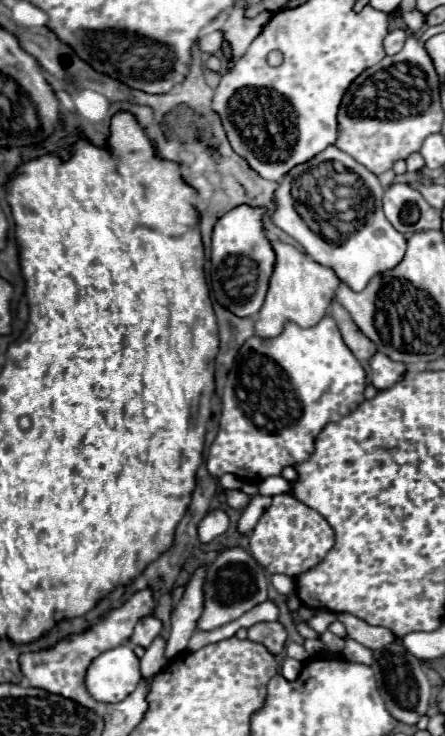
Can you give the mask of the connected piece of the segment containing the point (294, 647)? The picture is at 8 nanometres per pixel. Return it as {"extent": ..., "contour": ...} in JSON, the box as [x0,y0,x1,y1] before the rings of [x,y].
{"extent":[285,643,309,662],"contour":[[[297,643],[287,645],[285,651],[288,657],[295,658],[301,662],[304,662],[309,658],[309,654],[304,646]]]}

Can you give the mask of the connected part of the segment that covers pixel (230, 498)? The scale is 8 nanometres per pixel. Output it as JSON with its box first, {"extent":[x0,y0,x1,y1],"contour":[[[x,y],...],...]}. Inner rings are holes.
{"extent":[225,490,249,508],"contour":[[[225,490],[225,496],[231,508],[243,508],[249,502],[249,496],[245,496],[241,490]]]}

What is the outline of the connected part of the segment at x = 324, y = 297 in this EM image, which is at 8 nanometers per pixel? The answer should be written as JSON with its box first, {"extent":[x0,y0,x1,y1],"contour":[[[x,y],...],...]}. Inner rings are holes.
{"extent":[255,242,341,338],"contour":[[[273,242],[273,250],[277,254],[277,264],[269,282],[265,304],[255,320],[255,334],[261,338],[279,336],[287,322],[295,322],[301,328],[311,328],[313,324],[319,324],[321,318],[327,316],[335,290],[341,284],[331,268],[317,264],[313,258],[299,252],[297,248],[283,242]]]}

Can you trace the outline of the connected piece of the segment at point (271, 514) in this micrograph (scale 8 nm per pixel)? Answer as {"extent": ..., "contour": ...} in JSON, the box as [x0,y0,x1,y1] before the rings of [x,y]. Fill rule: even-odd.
{"extent":[249,496,333,578],"contour":[[[281,496],[273,500],[271,508],[261,516],[253,534],[249,536],[251,554],[269,574],[285,574],[295,578],[295,574],[313,568],[333,546],[333,530],[325,518],[301,504],[293,496]]]}

